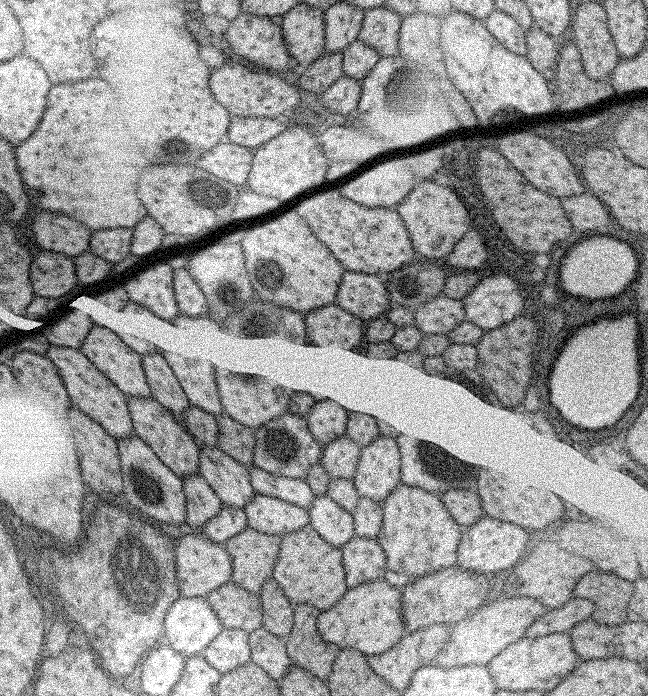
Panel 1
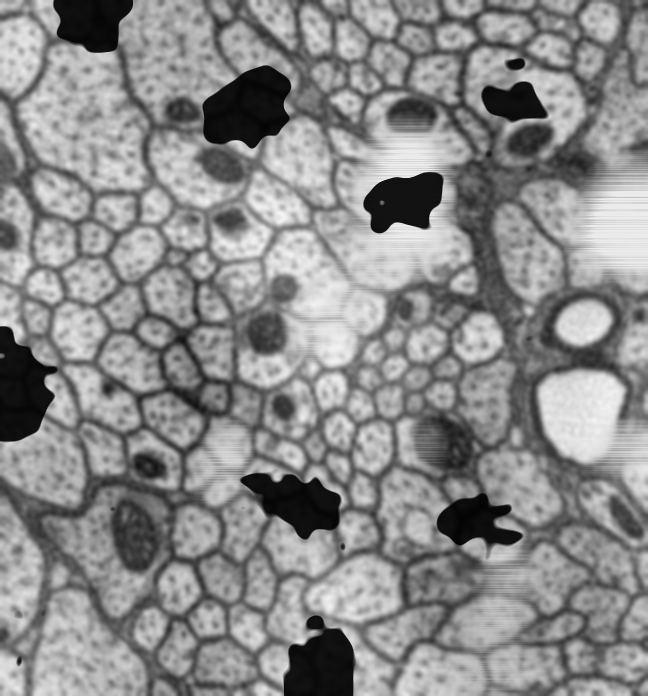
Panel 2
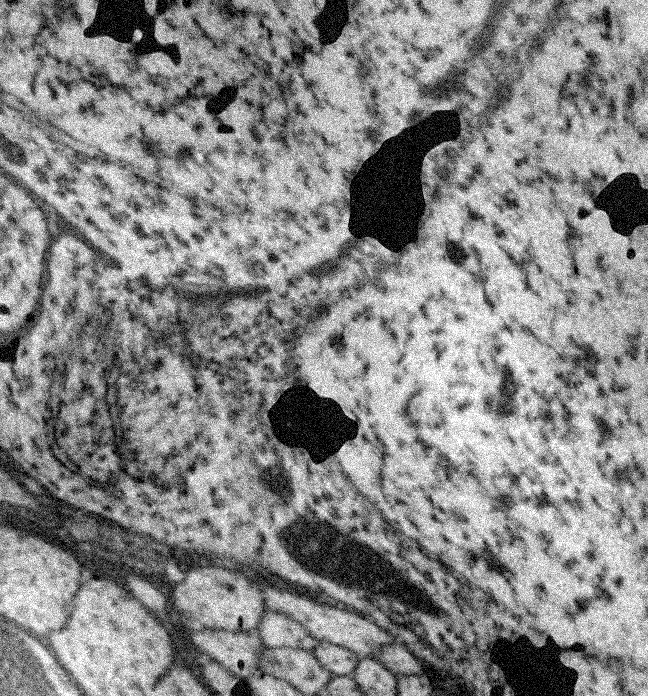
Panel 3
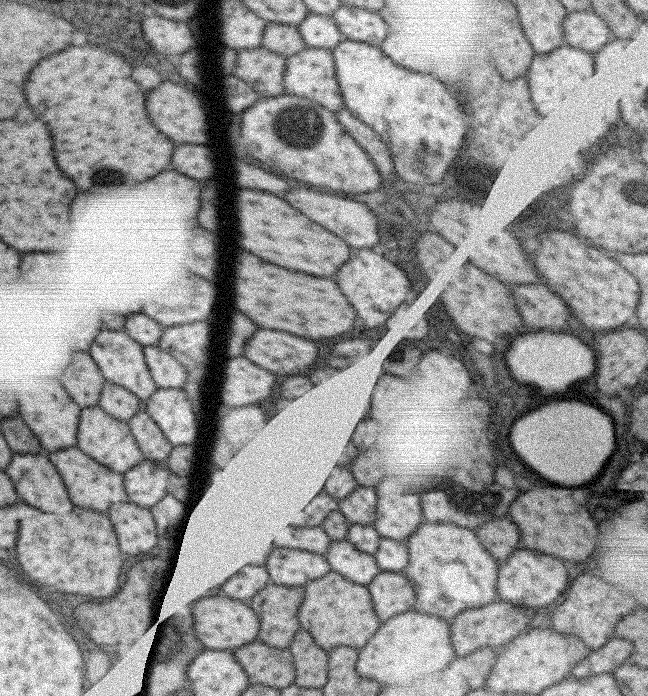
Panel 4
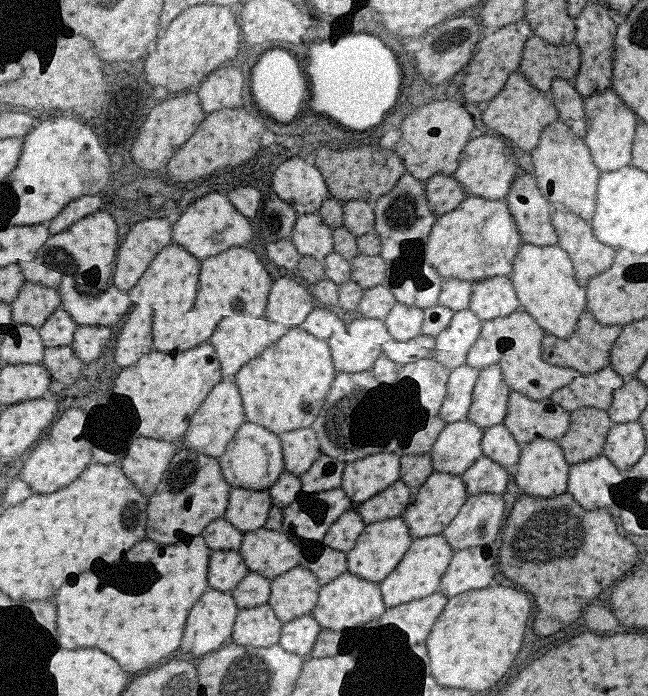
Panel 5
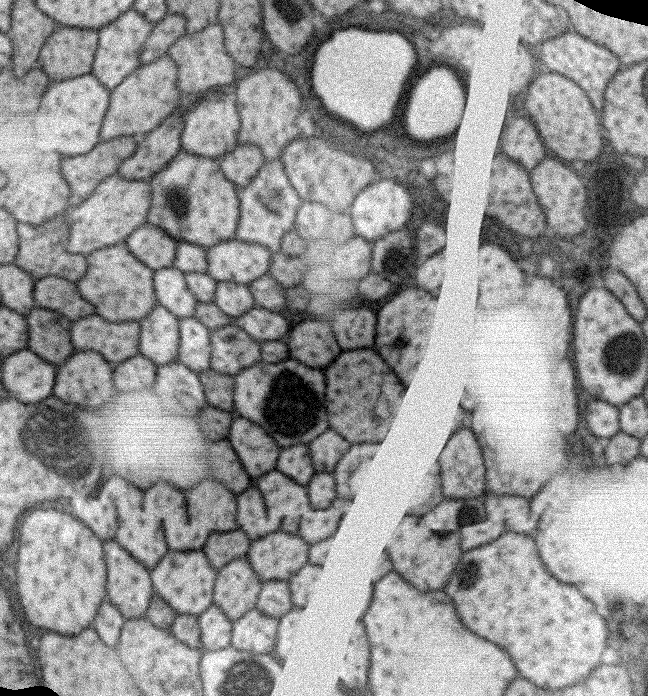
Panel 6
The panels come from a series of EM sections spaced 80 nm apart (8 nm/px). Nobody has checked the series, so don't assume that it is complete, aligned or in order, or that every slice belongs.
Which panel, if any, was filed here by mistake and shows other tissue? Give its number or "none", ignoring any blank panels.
3

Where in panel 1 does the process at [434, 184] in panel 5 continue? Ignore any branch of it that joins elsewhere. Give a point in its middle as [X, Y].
[465, 506]

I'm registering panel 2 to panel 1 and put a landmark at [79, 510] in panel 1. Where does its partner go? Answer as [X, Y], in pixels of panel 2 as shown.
[85, 492]

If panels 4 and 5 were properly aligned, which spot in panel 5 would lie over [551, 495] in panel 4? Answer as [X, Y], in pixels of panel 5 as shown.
[408, 139]

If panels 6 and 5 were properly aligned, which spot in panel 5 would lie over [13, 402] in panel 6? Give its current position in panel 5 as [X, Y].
[601, 515]

